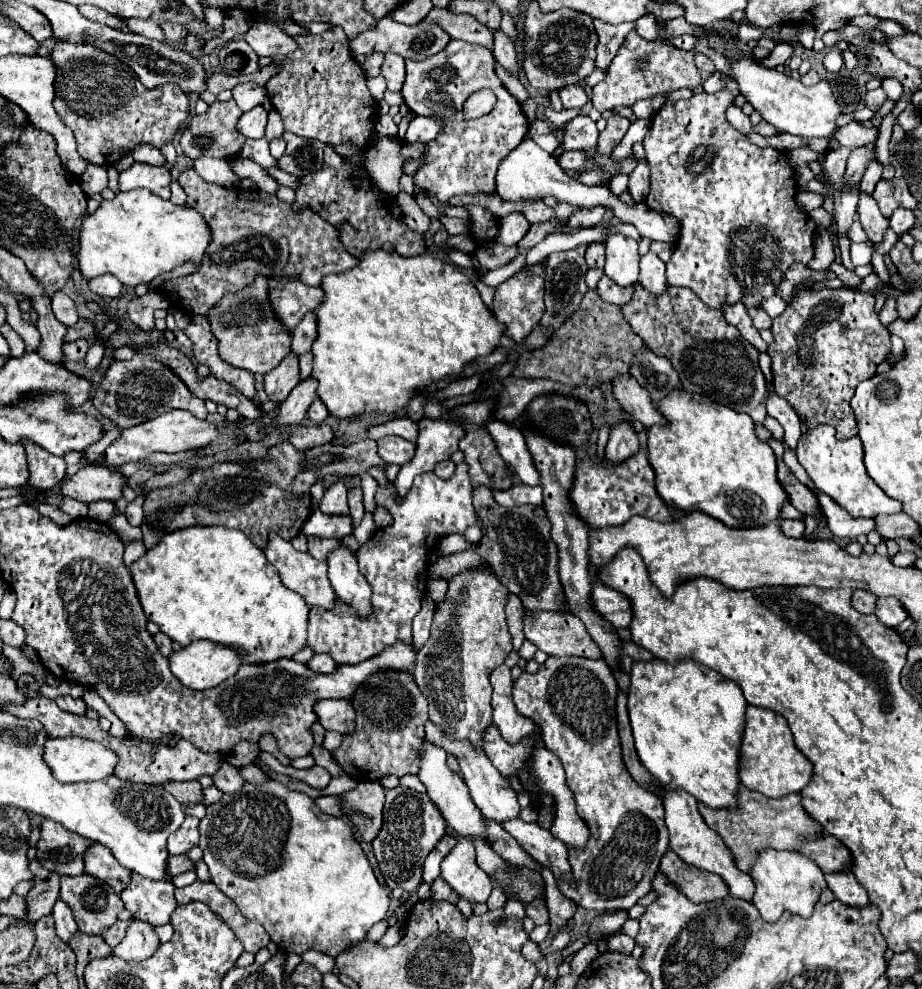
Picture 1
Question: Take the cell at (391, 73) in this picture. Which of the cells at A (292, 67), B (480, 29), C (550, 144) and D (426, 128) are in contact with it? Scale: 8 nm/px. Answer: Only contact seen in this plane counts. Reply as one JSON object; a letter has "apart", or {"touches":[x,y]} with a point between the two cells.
{"A":"apart","B":"apart","C":"apart","D":"apart"}

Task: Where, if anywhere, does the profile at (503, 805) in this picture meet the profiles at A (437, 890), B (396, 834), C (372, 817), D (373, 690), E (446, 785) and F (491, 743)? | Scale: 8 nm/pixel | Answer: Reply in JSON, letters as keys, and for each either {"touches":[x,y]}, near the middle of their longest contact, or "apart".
{"A":"apart","B":"apart","C":"apart","D":{"touches":[423,729]},"E":{"touches":[469,795]},"F":{"touches":[491,762]}}

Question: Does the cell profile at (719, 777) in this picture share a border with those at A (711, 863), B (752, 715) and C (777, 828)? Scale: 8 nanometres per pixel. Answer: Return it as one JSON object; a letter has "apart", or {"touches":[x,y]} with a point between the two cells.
{"A":{"touches":[681,790]},"B":{"touches":[740,746]},"C":{"touches":[723,807]}}

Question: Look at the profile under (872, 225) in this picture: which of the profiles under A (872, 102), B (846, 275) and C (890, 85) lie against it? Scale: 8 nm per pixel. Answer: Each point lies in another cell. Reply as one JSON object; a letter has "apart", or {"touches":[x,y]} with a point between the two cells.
{"A":"apart","B":"apart","C":"apart"}

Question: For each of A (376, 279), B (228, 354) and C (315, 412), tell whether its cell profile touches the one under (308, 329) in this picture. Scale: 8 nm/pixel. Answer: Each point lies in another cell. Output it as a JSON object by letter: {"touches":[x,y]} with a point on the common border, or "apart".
{"A":{"touches":[316,330]},"B":{"touches":[291,341]},"C":"apart"}

